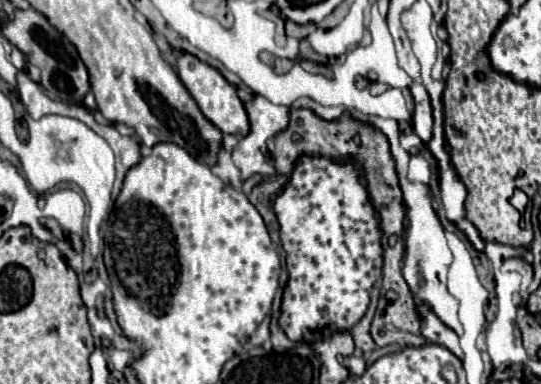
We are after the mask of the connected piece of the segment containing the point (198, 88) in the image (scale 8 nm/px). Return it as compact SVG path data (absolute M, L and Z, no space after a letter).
M178 52L176 56L176 68L178 68L178 76L182 80L182 84L186 86L186 90L192 94L192 98L196 100L196 104L200 106L202 114L214 124L218 126L222 132L226 134L234 134L234 136L246 136L248 134L248 114L244 112L244 104L238 98L236 90L232 84L226 82L226 78L212 68L210 64L198 60L196 56L188 54L188 52Z

